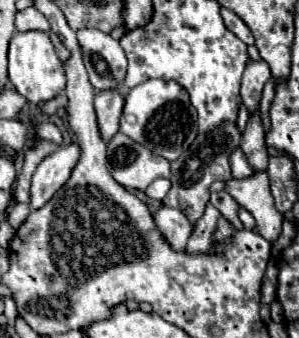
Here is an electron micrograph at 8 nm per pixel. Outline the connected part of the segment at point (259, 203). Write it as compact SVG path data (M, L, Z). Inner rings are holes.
M267 172L255 174L251 178L243 178L243 180L231 178L225 184L227 184L227 192L237 200L237 204L247 208L253 214L257 222L257 232L265 236L265 240L269 242L277 240L281 232L283 216L277 212L273 204Z

